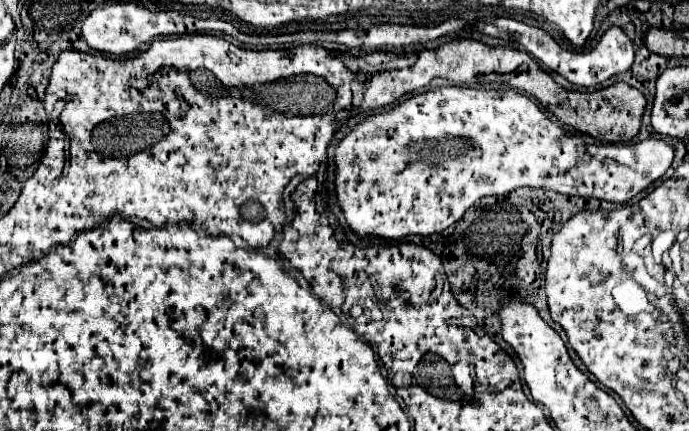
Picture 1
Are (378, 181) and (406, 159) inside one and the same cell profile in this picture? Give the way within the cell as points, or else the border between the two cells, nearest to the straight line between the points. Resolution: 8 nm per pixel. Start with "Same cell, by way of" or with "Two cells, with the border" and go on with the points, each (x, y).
Same cell, by way of (391, 166)

